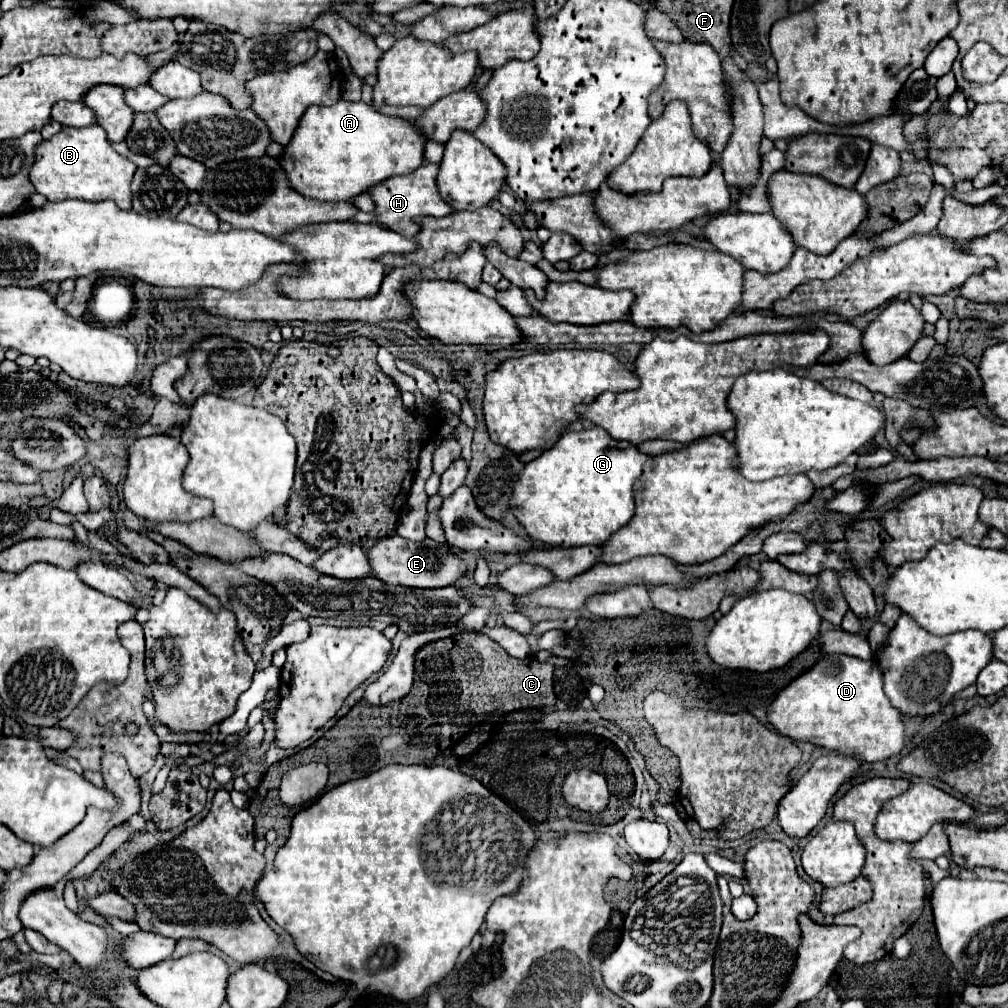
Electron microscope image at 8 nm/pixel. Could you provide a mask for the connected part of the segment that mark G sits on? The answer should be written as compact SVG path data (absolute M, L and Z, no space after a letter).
M599 426L585 428L581 432L565 432L555 446L541 452L521 472L511 498L511 508L517 508L515 516L525 526L531 538L549 546L603 546L611 534L627 526L635 514L635 482L643 472L643 464L653 456L643 454L633 442L613 440L607 430Z

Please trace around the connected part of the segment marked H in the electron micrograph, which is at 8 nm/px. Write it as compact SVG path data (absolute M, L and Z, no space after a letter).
M423 162L417 170L403 174L403 176L393 176L389 180L383 180L371 188L373 202L377 204L375 214L377 222L385 228L391 228L395 232L401 232L407 238L415 238L419 234L419 224L415 218L419 216L447 216L453 212L451 204L445 202L439 194L437 188L437 174L439 174L439 164L433 162Z

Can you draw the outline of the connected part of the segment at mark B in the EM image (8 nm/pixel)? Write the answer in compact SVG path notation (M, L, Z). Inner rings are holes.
M89 126L89 128L63 128L59 134L55 134L49 140L43 140L37 148L35 164L29 172L29 180L35 186L39 194L43 194L49 202L61 202L69 198L79 198L85 202L101 202L101 200L113 200L119 208L131 210L133 196L131 196L131 178L135 174L137 166L127 160L125 156L117 154L109 142L107 134L101 126Z

